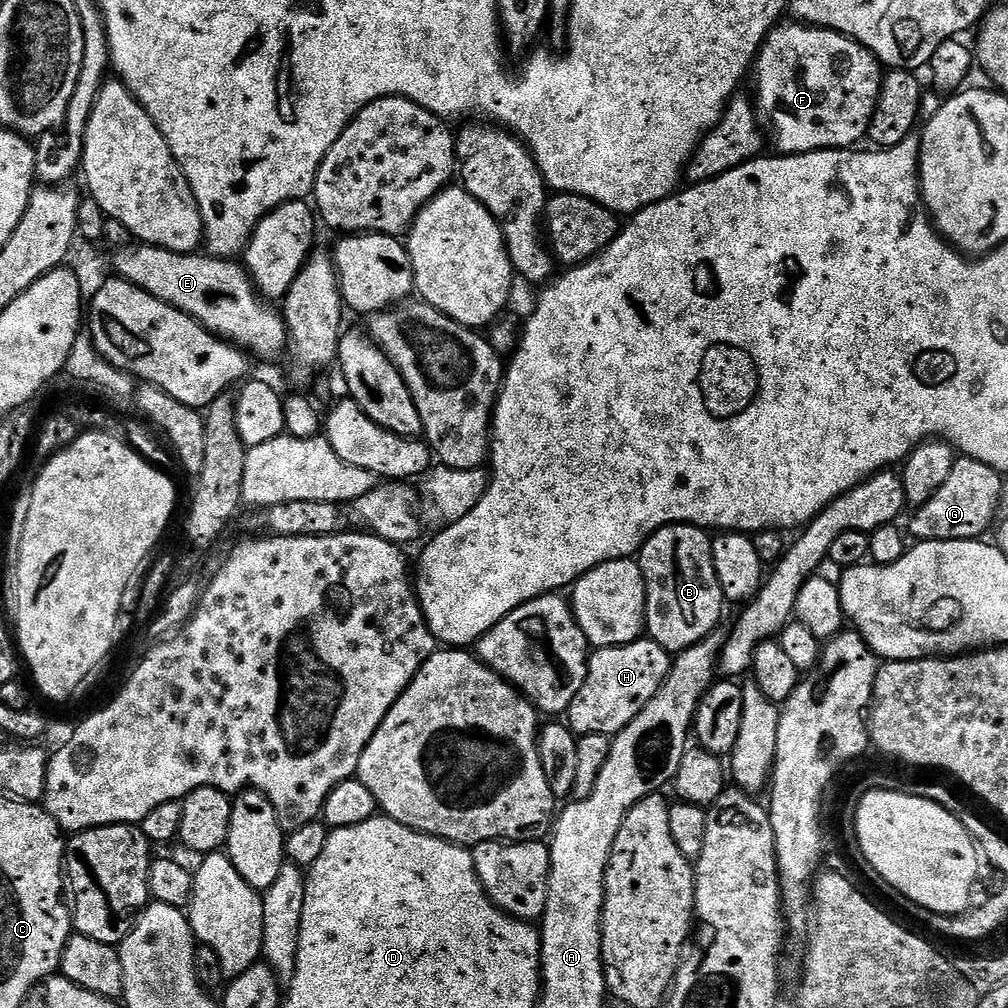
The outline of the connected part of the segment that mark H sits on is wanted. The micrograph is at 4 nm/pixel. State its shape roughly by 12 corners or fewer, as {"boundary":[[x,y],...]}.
{"boundary":[[650,638],[595,649],[567,710],[577,737],[615,737],[673,657]]}

